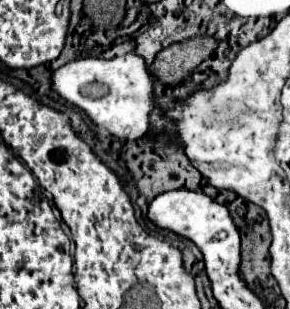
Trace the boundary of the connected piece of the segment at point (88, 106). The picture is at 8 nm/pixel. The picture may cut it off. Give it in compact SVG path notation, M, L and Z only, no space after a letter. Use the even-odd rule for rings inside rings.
M127 53L115 59L87 57L69 61L51 75L51 89L67 103L79 107L95 125L101 125L111 135L135 141L149 131L149 113L155 107L151 99L153 79L139 55Z

